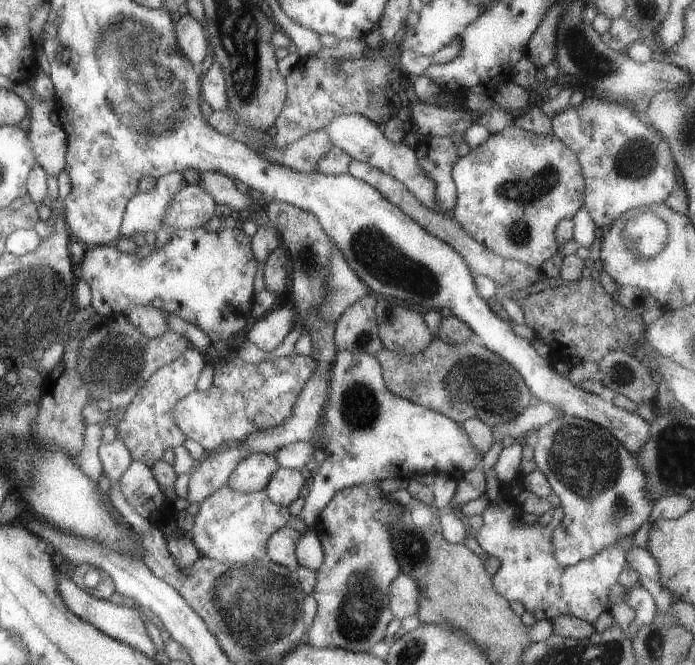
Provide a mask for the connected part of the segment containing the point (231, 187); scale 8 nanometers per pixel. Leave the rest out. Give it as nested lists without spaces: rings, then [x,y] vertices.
[[[201,171],[197,174],[199,180],[196,184],[209,194],[216,204],[227,205],[240,215],[246,215],[246,212],[251,211],[249,194],[239,193],[231,177],[211,171]]]

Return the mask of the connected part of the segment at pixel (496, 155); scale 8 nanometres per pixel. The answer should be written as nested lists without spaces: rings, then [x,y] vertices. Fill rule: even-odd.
[[[509,124],[499,132],[490,134],[488,138],[476,148],[470,149],[468,154],[457,158],[451,169],[451,180],[455,185],[457,196],[455,206],[452,208],[452,218],[455,219],[459,226],[470,236],[475,242],[482,244],[486,249],[494,252],[496,255],[506,259],[521,261],[523,264],[532,266],[533,268],[540,267],[540,264],[551,258],[557,250],[558,244],[554,237],[554,230],[557,224],[563,219],[571,219],[572,216],[582,206],[582,196],[584,191],[584,180],[580,171],[580,166],[574,152],[567,148],[560,140],[557,140],[551,135],[538,135],[532,132],[527,132]]]

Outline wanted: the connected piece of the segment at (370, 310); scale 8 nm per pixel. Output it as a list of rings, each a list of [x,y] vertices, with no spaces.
[[[372,295],[362,296],[351,303],[334,322],[333,342],[336,350],[361,351],[375,356],[382,349],[375,322],[374,305],[377,301]]]

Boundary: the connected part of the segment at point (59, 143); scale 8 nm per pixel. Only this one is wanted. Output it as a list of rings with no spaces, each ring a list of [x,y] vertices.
[[[35,99],[28,109],[24,129],[31,143],[36,164],[46,175],[56,176],[64,170],[67,139],[60,125],[51,122],[52,110],[53,104]]]

